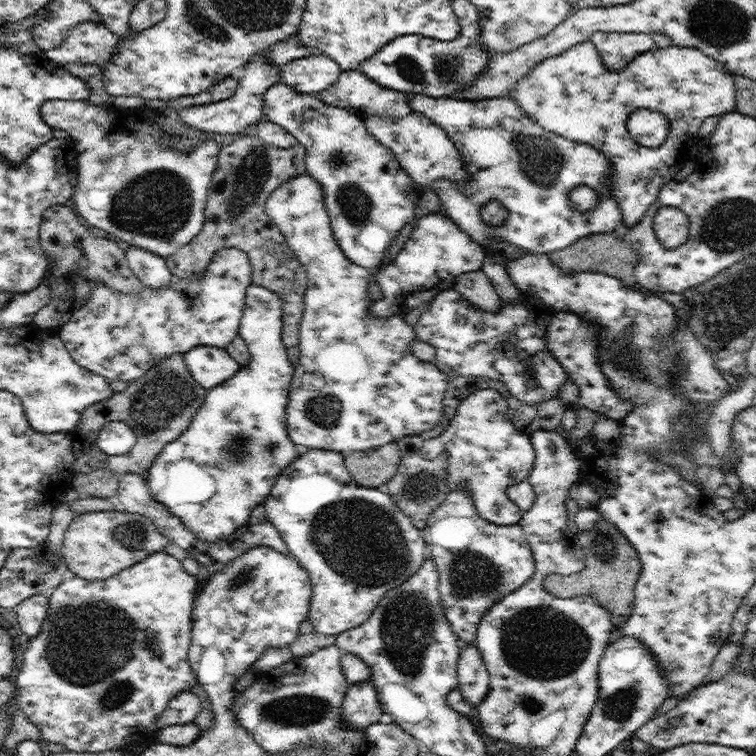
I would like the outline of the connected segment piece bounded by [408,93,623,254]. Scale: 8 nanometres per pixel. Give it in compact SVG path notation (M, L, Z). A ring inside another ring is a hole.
M413 93L408 94L408 102L410 102L410 108L412 108L412 112L418 112L418 114L424 114L432 124L438 126L440 130L444 130L450 139L454 141L454 144L458 147L460 151L460 156L462 156L462 160L464 160L464 164L466 164L466 172L471 174L471 179L469 182L465 182L465 184L455 184L455 182L450 182L445 178L439 178L430 184L430 188L434 190L434 192L439 196L440 202L442 202L442 208L446 210L446 214L450 217L456 226L460 228L460 230L464 230L470 238L473 239L474 242L477 242L482 248L488 249L489 244L494 239L506 239L510 244L519 246L520 248L526 249L527 252L538 254L538 253L549 253L555 250L560 250L570 246L574 241L578 239L585 238L590 234L595 233L610 233L616 230L619 230L622 227L623 222L623 214L621 206L617 203L615 196L609 191L609 176L613 176L612 170L610 170L610 158L606 158L602 151L596 150L593 146L587 145L586 143L575 143L568 138L562 138L562 136L558 136L558 134L552 134L542 126L538 126L532 118L529 118L520 110L520 106L518 106L518 102L516 100L512 100L512 98L508 97L499 97L499 98L488 98L482 99L482 101L466 101L463 99L456 99L452 97L448 98L433 98L428 97L422 94L414 95ZM580 185L588 185L590 188L593 188L597 192L597 206L595 206L592 210L587 210L587 212L578 212L577 210L573 210L573 206L569 204L569 192L576 186ZM491 200L495 200L496 202L501 202L503 206L506 207L507 217L502 226L488 226L488 224L484 224L484 221L481 217L481 210L483 209L483 204L488 204Z

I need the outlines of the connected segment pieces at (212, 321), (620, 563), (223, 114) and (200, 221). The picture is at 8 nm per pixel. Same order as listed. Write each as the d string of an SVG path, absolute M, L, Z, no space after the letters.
M234 246L223 248L214 255L204 276L189 280L173 275L173 282L166 288L151 288L145 285L142 292L124 294L112 290L103 282L97 282L93 286L90 300L59 328L59 334L67 352L79 366L107 381L123 380L130 384L133 380L146 376L150 368L154 368L158 361L173 352L185 353L197 345L225 349L238 336L247 288L251 284L251 264L247 254Z
M601 516L597 525L588 531L578 531L577 547L585 553L585 567L570 575L550 574L543 586L557 598L574 598L590 595L609 614L629 617L635 600L635 587L641 571L641 560L627 538L609 520Z
M261 50L245 64L238 74L239 83L232 97L220 103L211 103L186 108L179 112L182 121L189 127L207 133L216 133L227 137L239 134L262 120L264 94L281 80L280 66L269 60L269 50Z
M52 100L42 104L41 107L42 119L53 130L63 130L69 133L69 139L75 144L76 160L78 164L78 178L77 185L73 192L74 204L76 204L76 212L83 216L88 224L93 228L102 229L110 233L115 238L119 238L124 242L128 242L132 246L143 248L148 252L153 252L162 258L166 258L180 250L182 246L192 241L201 231L205 224L205 208L207 205L207 196L209 193L209 184L214 176L214 171L218 167L218 154L220 146L215 144L214 141L199 141L195 144L193 150L187 149L187 152L177 152L173 146L169 146L169 140L172 138L182 138L182 136L171 135L162 132L157 126L156 120L160 114L150 113L144 108L133 107L132 109L124 109L116 107L114 109L102 109L98 105L90 103L88 100L80 101L64 101Z

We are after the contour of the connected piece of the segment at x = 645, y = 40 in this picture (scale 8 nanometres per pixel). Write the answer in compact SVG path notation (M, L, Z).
M598 31L593 32L589 39L598 49L604 66L614 72L626 68L638 54L657 48L653 36L644 33Z

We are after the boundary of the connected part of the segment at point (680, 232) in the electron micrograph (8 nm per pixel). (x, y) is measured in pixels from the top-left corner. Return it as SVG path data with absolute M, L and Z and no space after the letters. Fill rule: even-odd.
M660 207L654 219L654 233L663 248L678 248L689 236L690 219L678 207Z

